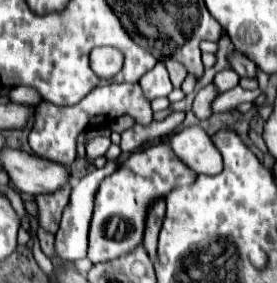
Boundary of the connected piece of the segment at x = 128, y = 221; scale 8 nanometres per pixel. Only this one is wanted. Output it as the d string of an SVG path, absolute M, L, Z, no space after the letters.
M164 141L160 145L152 145L144 151L130 153L122 167L118 167L110 177L106 177L96 195L94 195L94 215L90 221L90 243L88 243L88 259L92 263L104 263L118 255L130 253L144 235L144 219L146 219L146 203L150 199L158 199L158 195L166 195L170 189L192 183L196 173L190 171Z

